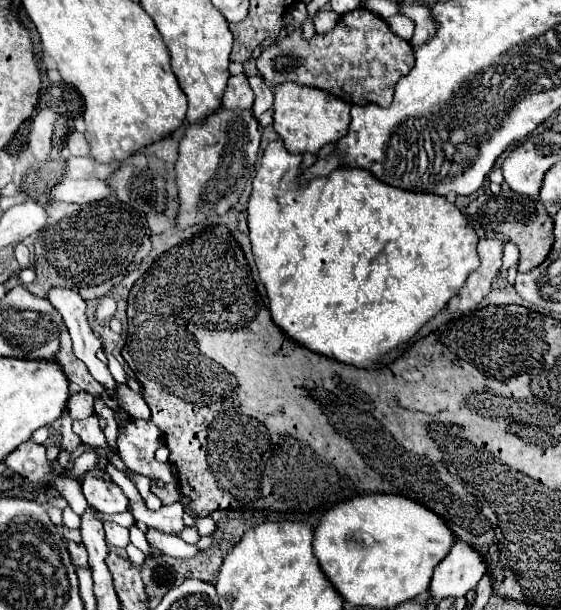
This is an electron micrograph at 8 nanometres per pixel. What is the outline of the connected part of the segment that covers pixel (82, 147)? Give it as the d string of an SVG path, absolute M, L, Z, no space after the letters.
M71 133L69 135L69 141L67 141L67 147L69 147L69 151L71 151L71 155L79 155L79 157L83 157L83 155L87 155L87 141L85 141L85 135L83 133Z

